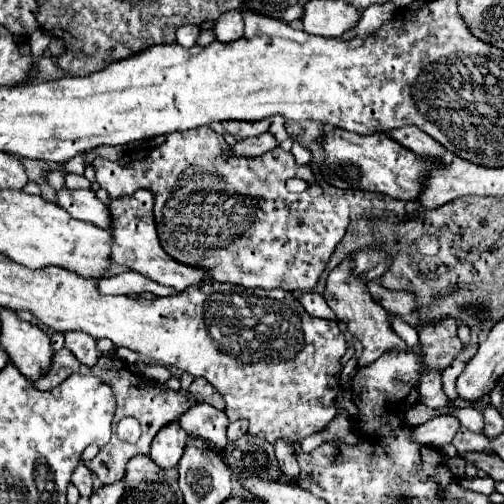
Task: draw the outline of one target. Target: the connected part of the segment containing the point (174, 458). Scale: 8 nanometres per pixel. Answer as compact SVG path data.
M177 422L163 426L163 430L159 430L159 434L155 436L149 456L155 460L159 468L167 468L167 470L175 468L187 446L187 438L189 434Z

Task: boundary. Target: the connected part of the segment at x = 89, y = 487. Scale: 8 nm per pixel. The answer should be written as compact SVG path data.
M79 464L71 476L71 484L79 490L81 496L89 496L93 492L93 474L83 464Z

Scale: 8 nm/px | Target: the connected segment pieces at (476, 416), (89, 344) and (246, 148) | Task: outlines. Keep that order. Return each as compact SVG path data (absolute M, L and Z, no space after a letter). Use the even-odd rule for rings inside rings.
M467 407L455 409L453 415L458 418L461 425L472 432L483 434L484 420L482 411L476 408Z
M75 330L75 332L65 332L65 348L71 350L71 354L81 362L81 364L87 364L87 366L93 366L101 352L97 350L97 340L93 340L91 336L85 336L81 330Z
M265 132L255 138L239 140L235 146L229 146L229 152L237 156L245 156L245 158L255 158L255 156L263 156L265 152L273 148L275 148L275 138L269 132Z

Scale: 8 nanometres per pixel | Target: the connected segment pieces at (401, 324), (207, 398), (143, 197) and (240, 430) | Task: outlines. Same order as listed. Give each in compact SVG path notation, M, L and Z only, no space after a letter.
M391 316L391 326L393 326L393 330L407 342L407 346L411 346L413 348L413 352L417 354L417 356L421 356L421 344L419 344L419 336L417 336L417 332L415 332L415 328L411 328L403 318L399 318L399 316Z
M195 378L193 384L187 388L187 392L195 398L195 402L205 402L205 404L211 404L211 406L215 406L219 410L225 408L221 394L217 394L205 378Z
M137 190L131 196L109 200L107 208L111 208L111 236L113 236L111 260L115 264L127 266L165 286L173 286L179 292L193 284L201 284L203 280L209 278L205 270L183 266L175 262L169 254L165 254L165 250L161 248L157 240L157 230L155 230L155 220L153 220L153 194L149 190Z
M237 420L229 424L227 429L228 442L234 442L247 432L247 422L245 420Z

